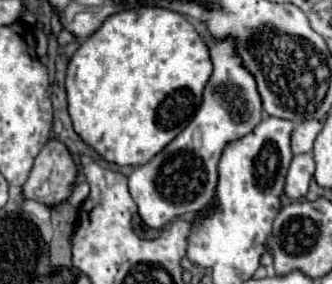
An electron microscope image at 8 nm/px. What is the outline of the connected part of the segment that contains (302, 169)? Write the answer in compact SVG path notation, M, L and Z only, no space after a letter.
M294 155L288 175L286 175L286 183L284 183L284 195L290 199L302 199L308 191L308 183L312 181L314 175L314 159L312 155Z

